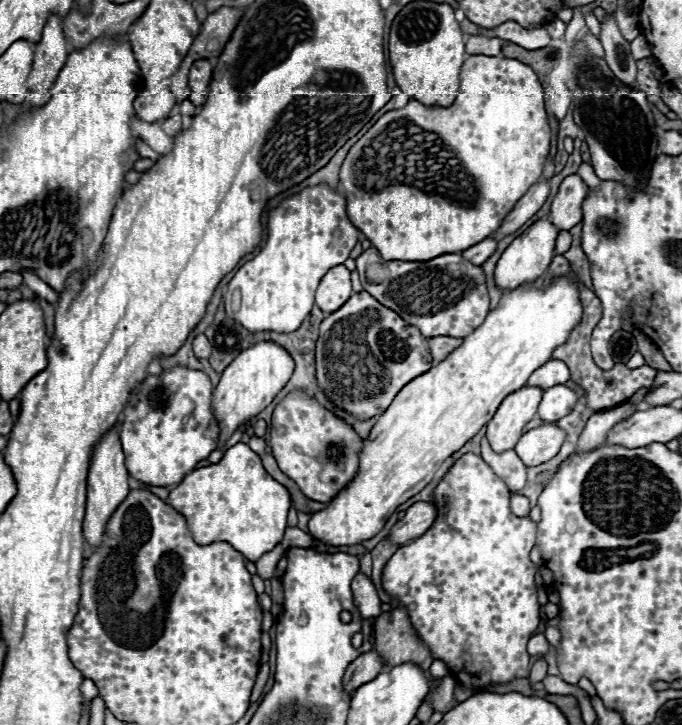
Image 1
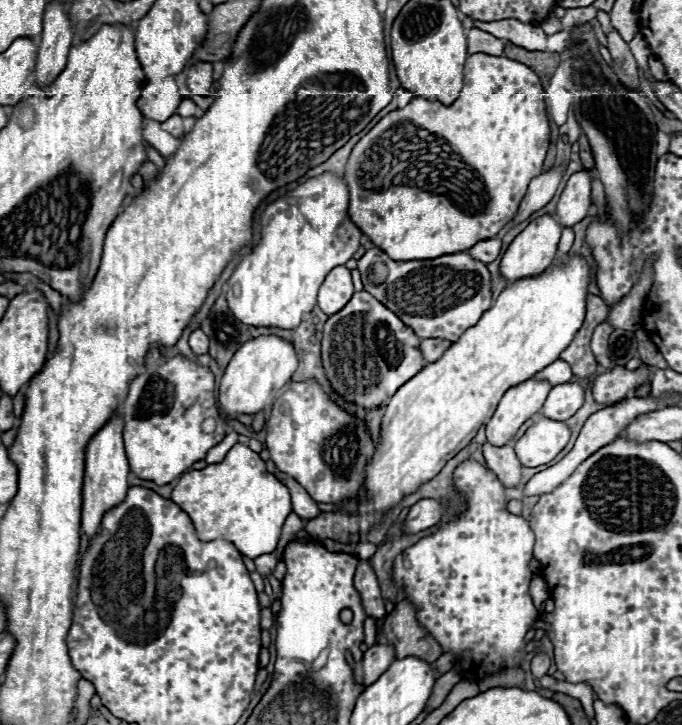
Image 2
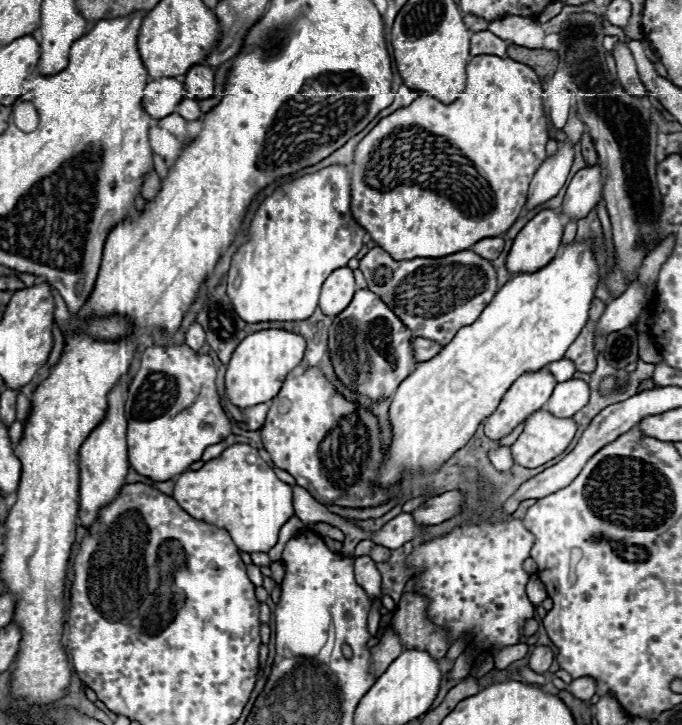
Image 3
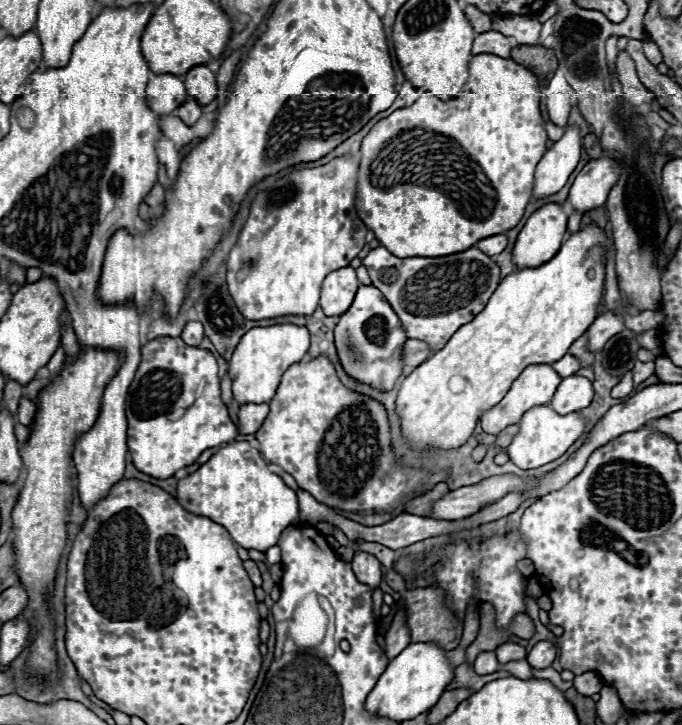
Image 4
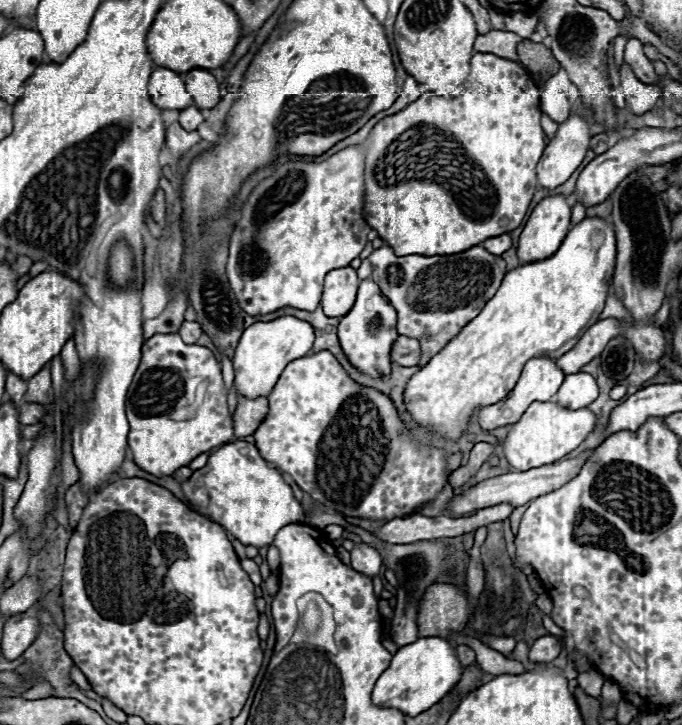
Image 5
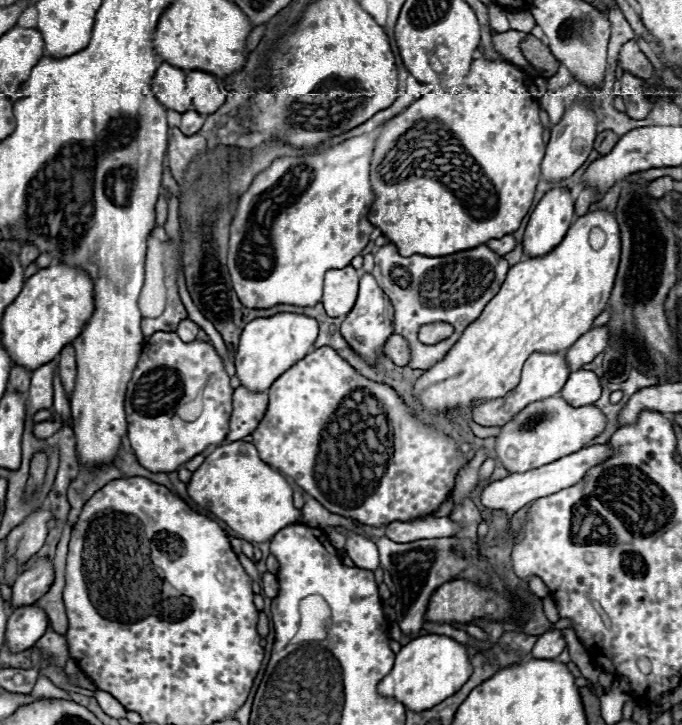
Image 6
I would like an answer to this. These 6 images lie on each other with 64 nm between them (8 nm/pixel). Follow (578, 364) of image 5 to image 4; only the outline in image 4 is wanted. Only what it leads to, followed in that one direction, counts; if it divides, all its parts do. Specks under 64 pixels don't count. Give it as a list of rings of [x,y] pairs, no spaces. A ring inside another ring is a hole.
[[[614,312],[600,314],[592,322],[592,326],[588,328],[588,350],[590,352],[600,352],[604,348],[604,344],[608,342],[608,338],[620,334],[620,330],[624,330],[622,316],[614,314]],[[566,354],[558,362],[554,362],[552,366],[562,378],[566,378],[566,376],[572,376],[572,374],[576,374],[580,370],[580,360],[576,356],[572,356],[572,354]]]

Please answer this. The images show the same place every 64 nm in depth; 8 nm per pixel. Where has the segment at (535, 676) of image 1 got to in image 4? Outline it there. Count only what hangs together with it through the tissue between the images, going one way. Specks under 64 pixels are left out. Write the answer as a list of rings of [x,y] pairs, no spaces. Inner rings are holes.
[[[540,640],[540,642],[536,642],[534,648],[528,652],[526,660],[528,660],[530,666],[534,666],[534,668],[548,668],[548,666],[554,662],[556,652],[558,652],[558,648],[556,648],[554,642],[550,642],[550,640]]]

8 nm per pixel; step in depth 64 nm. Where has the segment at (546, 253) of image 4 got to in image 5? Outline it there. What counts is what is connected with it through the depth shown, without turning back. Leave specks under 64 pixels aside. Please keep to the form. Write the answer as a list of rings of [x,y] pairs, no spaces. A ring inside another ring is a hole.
[[[556,194],[544,198],[530,214],[518,242],[520,262],[536,262],[536,258],[548,258],[556,252],[556,246],[568,234],[572,208],[566,202],[566,196]]]

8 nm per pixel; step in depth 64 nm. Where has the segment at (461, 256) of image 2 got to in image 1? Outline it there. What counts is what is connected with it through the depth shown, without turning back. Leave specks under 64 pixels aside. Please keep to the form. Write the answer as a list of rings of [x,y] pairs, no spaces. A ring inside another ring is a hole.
[[[370,248],[356,258],[356,268],[364,290],[400,314],[408,324],[416,326],[424,338],[464,338],[464,334],[470,334],[484,322],[490,310],[482,266],[468,262],[462,254],[444,254],[424,262],[402,262],[384,260],[376,248]]]

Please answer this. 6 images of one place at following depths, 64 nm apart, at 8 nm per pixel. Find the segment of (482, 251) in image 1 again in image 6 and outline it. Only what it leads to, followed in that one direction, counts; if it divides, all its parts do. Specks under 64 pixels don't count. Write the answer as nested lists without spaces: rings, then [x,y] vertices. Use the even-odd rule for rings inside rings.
[[[502,236],[500,240],[488,240],[486,242],[486,246],[490,248],[490,250],[494,250],[496,254],[500,254],[500,256],[504,256],[504,254],[508,254],[508,252],[512,252],[514,248],[516,248],[516,240],[514,240],[514,236]]]

